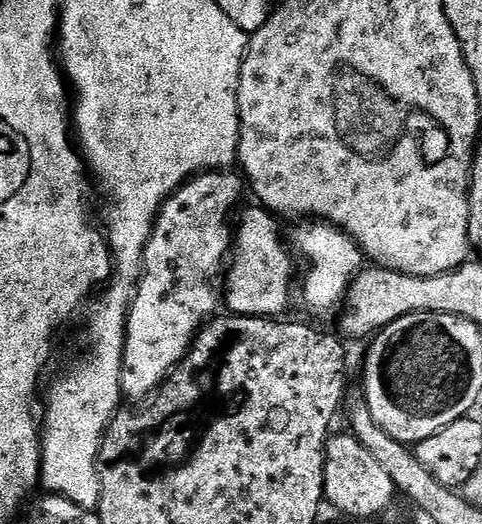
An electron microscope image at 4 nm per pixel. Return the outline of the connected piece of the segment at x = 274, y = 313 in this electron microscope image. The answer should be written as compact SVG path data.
M246 205L240 211L239 221L235 226L235 257L223 278L223 302L226 307L229 305L233 309L230 311L237 316L276 319L284 315L281 313L288 308L289 297L292 294L294 297L295 294L294 255L286 239L285 242L281 239L281 230L277 227L278 219L264 206L252 205Z

